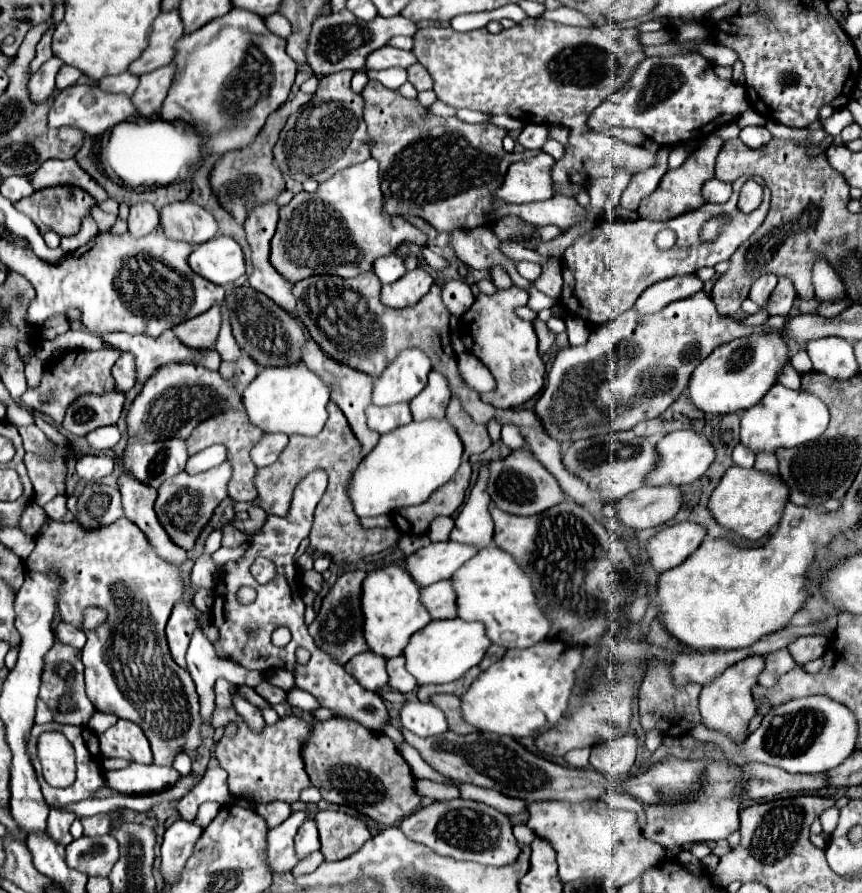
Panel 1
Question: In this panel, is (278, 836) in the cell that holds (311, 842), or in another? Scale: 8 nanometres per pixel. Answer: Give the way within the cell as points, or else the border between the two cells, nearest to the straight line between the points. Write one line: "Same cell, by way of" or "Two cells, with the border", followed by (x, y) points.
Two cells, with the border (300, 860), (298, 858), (294, 846), (294, 836), (297, 834), (299, 827), (307, 819), (314, 818)

